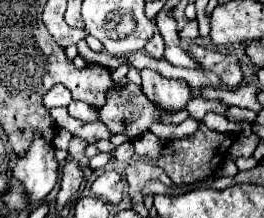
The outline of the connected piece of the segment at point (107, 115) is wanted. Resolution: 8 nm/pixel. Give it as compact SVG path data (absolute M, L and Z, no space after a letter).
M133 82L117 86L115 92L107 96L107 104L99 110L101 122L107 126L125 126L129 138L137 138L149 130L149 126L165 112L155 108Z

